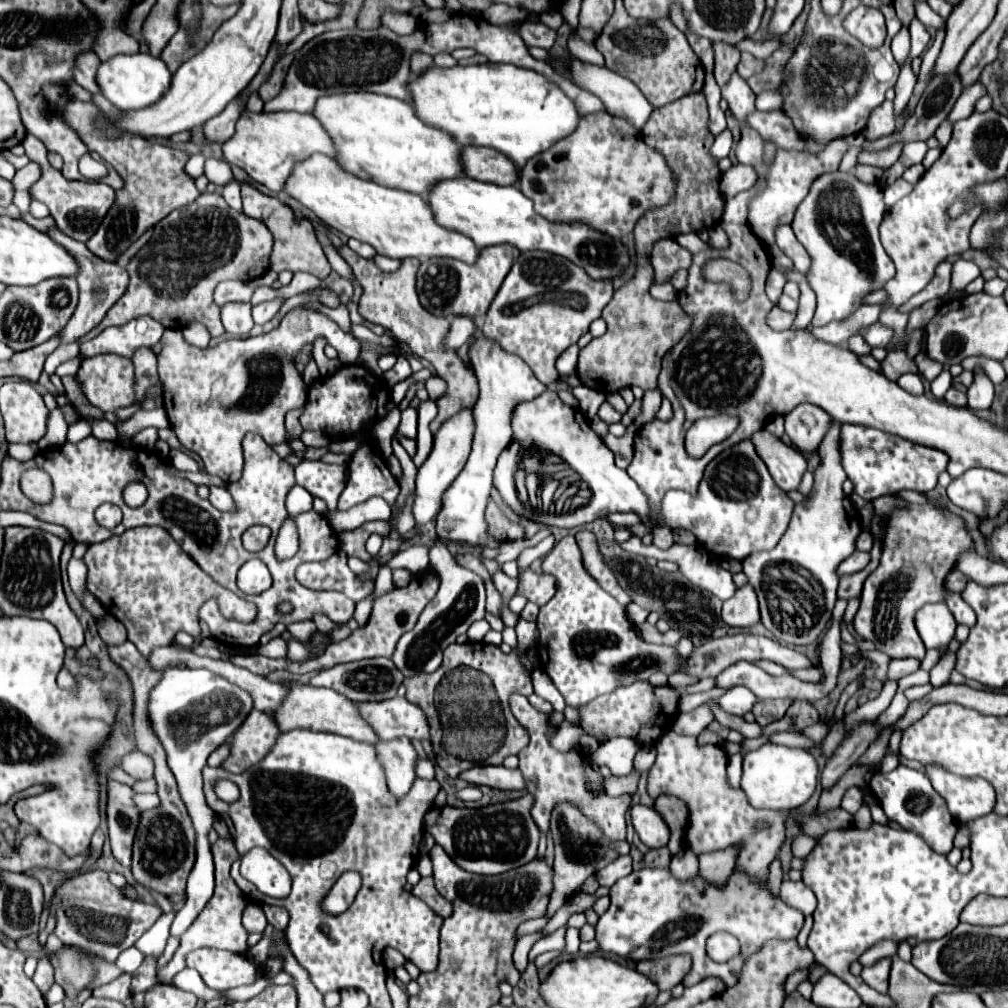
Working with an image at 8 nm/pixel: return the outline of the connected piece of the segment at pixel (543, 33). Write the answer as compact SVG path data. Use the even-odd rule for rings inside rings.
M523 20L523 22L517 22L517 34L523 38L525 46L539 46L539 48L551 48L555 38L557 38L557 32L547 28L545 24L541 22L531 22L531 20Z

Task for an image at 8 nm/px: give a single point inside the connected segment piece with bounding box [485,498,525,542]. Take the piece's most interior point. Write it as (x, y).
(499, 526)

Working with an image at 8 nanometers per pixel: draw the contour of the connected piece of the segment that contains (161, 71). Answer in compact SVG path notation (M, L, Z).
M117 54L105 62L99 64L97 70L97 84L101 94L119 110L133 110L133 108L145 108L153 102L157 102L171 84L171 72L167 70L165 62L161 58L155 58L151 54Z

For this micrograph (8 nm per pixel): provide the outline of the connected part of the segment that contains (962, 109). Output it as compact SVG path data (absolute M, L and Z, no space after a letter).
M973 82L971 86L967 86L963 90L963 94L959 96L959 100L955 102L951 114L947 116L951 122L957 122L957 120L963 120L963 118L969 118L975 110L975 104L981 96L987 94L987 88L981 84L981 82Z

